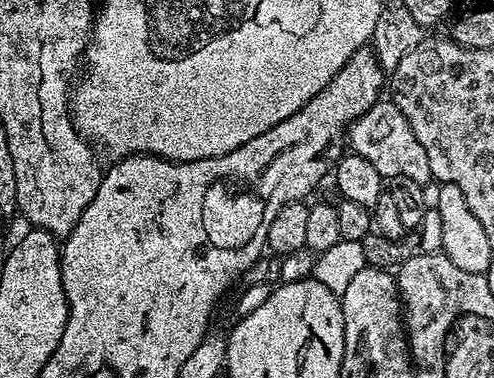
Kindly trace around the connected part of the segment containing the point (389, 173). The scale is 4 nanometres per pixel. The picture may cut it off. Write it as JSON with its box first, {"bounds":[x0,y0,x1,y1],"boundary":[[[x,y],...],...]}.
{"bounds":[347,101,433,184],"boundary":[[[379,101],[367,113],[355,120],[347,132],[347,143],[352,154],[367,157],[375,169],[379,169],[382,180],[392,181],[397,177],[407,177],[419,183],[426,184],[433,179],[431,161],[427,157],[427,149],[419,145],[419,137],[415,137],[407,117],[399,113],[399,109],[391,101]]]}

